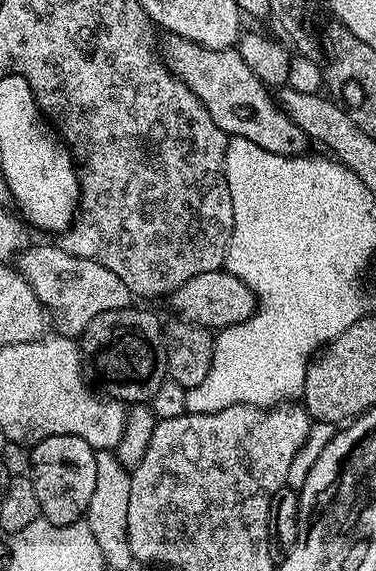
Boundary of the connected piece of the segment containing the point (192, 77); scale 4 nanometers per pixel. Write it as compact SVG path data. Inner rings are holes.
M167 33L166 54L164 50L164 61L173 73L185 82L187 88L194 93L206 106L207 112L212 116L216 125L227 134L236 138L247 138L252 140L260 148L264 148L273 154L289 154L298 156L308 145L306 133L290 119L289 114L282 109L277 101L270 99L270 94L266 91L266 86L257 78L256 70L245 63L237 49L210 50L207 46L198 46L189 38L180 38L172 33Z

